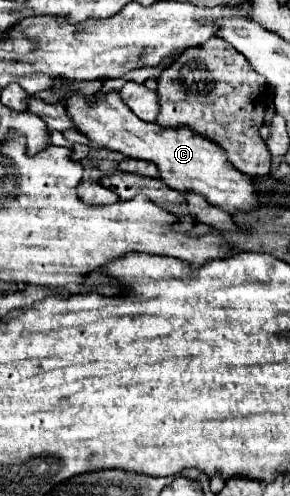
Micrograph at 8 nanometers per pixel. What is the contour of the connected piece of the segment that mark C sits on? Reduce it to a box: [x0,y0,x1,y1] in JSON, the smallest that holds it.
[60,92,256,212]

